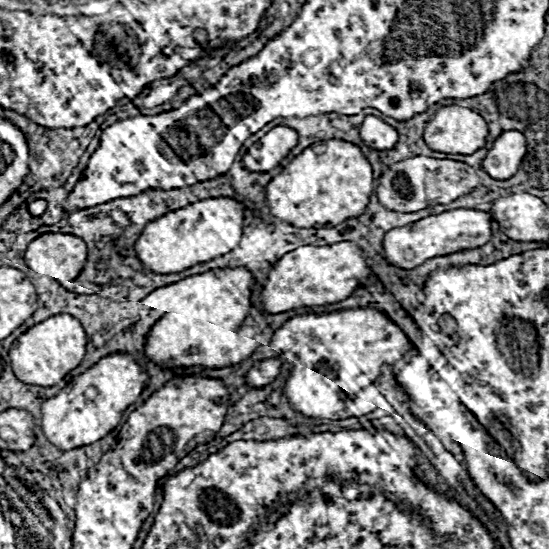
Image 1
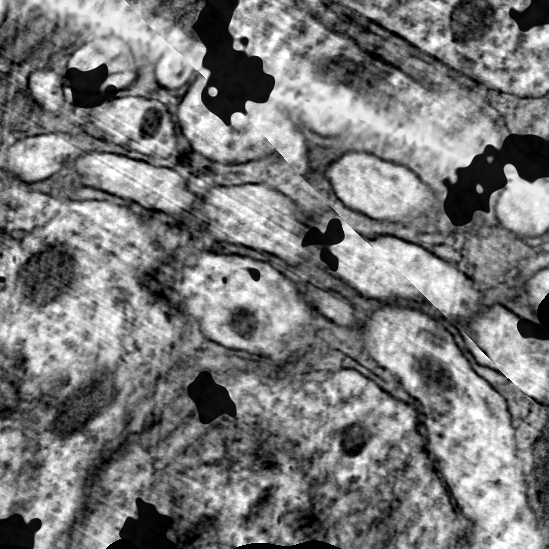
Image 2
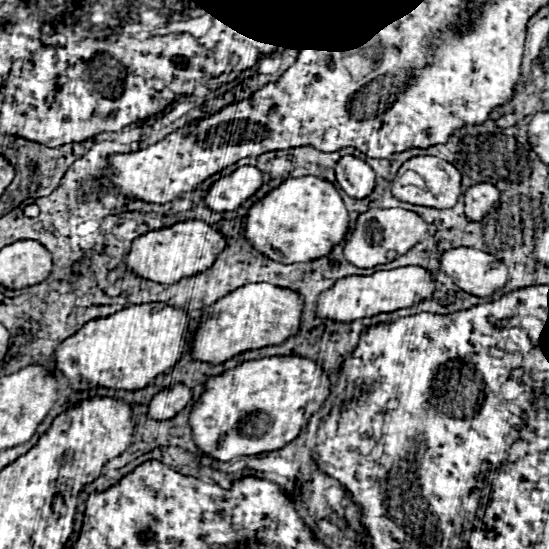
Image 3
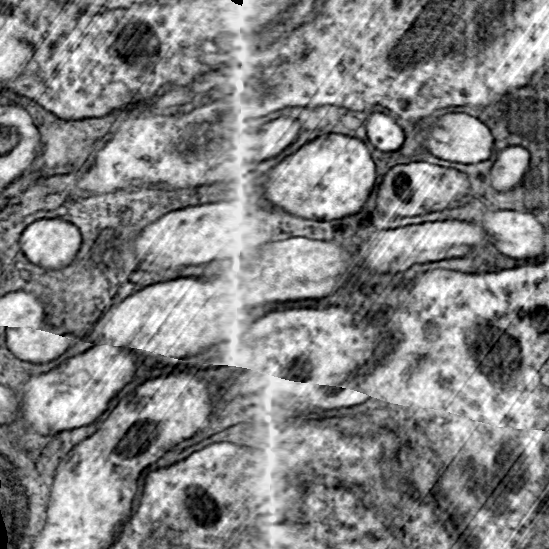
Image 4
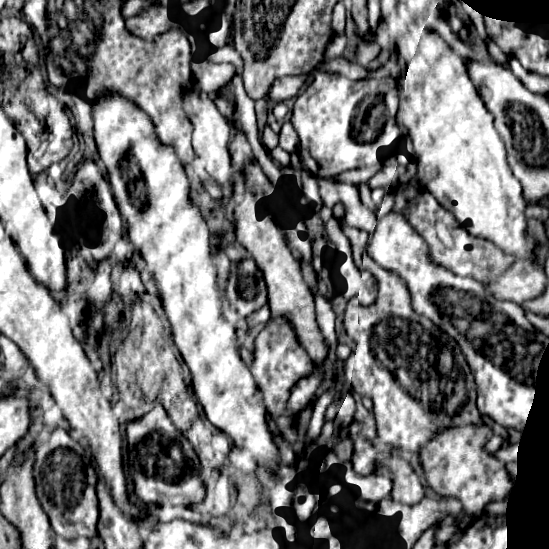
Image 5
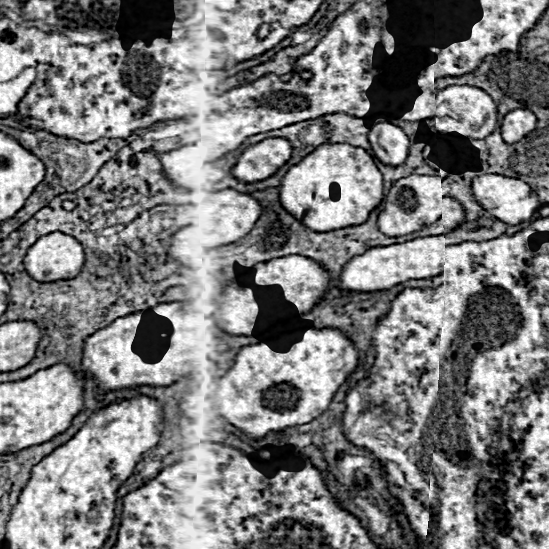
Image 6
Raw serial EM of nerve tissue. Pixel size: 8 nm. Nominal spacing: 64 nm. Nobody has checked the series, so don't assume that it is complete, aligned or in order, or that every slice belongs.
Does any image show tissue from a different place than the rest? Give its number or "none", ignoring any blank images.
5

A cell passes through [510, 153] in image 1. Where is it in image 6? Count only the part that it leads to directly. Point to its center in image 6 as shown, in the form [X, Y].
[517, 125]

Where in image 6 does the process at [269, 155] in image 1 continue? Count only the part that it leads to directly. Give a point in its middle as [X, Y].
[258, 163]

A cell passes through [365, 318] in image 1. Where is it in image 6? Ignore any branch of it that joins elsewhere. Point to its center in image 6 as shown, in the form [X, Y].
[287, 382]

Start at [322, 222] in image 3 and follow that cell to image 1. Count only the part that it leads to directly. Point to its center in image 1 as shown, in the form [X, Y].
[319, 190]

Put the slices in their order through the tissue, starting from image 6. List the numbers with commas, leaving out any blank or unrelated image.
6, 3, 2, 4, 1

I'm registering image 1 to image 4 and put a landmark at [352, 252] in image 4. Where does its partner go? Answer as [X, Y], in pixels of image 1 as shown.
[359, 254]

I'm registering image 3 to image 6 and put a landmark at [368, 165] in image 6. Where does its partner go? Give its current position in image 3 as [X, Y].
[334, 196]

